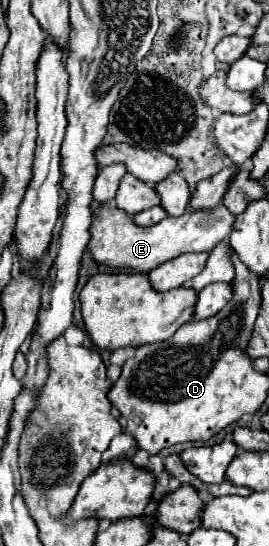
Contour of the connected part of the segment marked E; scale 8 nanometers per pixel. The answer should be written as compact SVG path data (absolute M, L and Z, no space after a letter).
M106 204L92 206L92 226L90 226L90 244L88 252L98 264L110 268L130 268L132 272L150 272L156 266L186 254L186 252L210 252L218 242L222 242L232 230L234 214L226 208L212 208L212 212L186 212L178 218L164 218L152 228L140 228L132 224L132 218L120 210Z

